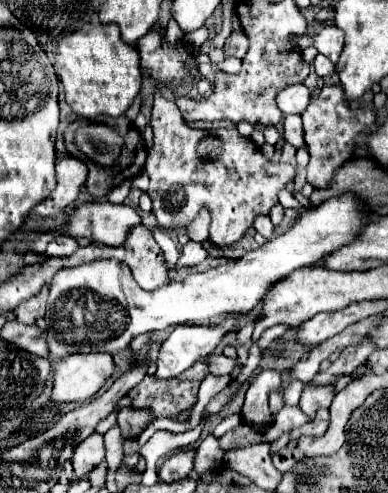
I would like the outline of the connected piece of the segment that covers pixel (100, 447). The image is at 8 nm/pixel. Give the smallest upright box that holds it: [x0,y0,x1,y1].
[73,434,105,476]

